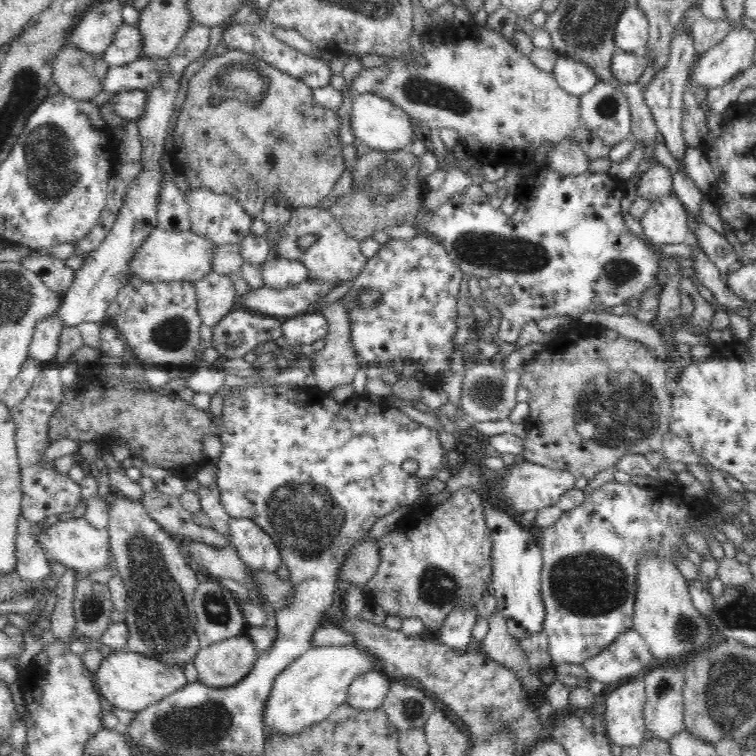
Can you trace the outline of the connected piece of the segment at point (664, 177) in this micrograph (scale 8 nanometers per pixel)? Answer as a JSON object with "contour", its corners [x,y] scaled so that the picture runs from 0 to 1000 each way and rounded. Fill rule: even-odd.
{"contour":[[[870,214],[847,233],[841,257],[865,267],[878,258],[885,258],[889,251],[890,233],[886,224]]]}

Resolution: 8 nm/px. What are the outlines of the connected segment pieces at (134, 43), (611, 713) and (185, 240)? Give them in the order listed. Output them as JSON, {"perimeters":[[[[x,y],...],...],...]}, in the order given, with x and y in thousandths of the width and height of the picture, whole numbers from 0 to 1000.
{"perimeters":[[[[161,32],[152,44],[146,62],[140,63],[132,75],[143,87],[164,87],[183,79],[188,74],[190,56],[188,45],[180,33]]],[[[849,896],[817,906],[798,927],[800,940],[795,943],[806,981],[820,988],[847,987],[856,966],[851,943],[854,911]]],[[[206,299],[194,317],[190,320],[188,329],[177,336],[177,341],[169,349],[167,360],[167,373],[177,366],[196,373],[230,373],[249,372],[270,368],[272,362],[282,360],[280,339],[284,335],[284,324],[271,312],[261,311],[251,303],[241,307],[221,306],[220,303]]]]}

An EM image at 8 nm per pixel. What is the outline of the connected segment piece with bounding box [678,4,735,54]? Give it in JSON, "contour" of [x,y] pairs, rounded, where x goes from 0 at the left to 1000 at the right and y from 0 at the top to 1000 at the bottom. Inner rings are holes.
{"contour":[[[927,7],[914,8],[914,11],[902,19],[903,26],[897,34],[906,34],[906,40],[914,45],[918,62],[923,71],[937,69],[947,58],[952,58],[958,50],[972,40],[972,32],[963,26],[937,26],[931,22]]]}

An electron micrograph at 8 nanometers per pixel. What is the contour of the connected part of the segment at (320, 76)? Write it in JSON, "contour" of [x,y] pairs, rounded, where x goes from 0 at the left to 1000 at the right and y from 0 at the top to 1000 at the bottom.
{"contour":[[[328,26],[323,32],[302,36],[302,38],[295,42],[295,48],[296,52],[292,57],[296,56],[300,65],[315,65],[328,70],[336,70],[354,85],[369,90],[373,95],[388,101],[390,104],[398,106],[410,116],[426,116],[426,114],[437,112],[437,103],[439,103],[440,97],[434,83],[423,79],[423,77],[407,74],[365,52],[354,37],[347,32],[336,32]]]}

